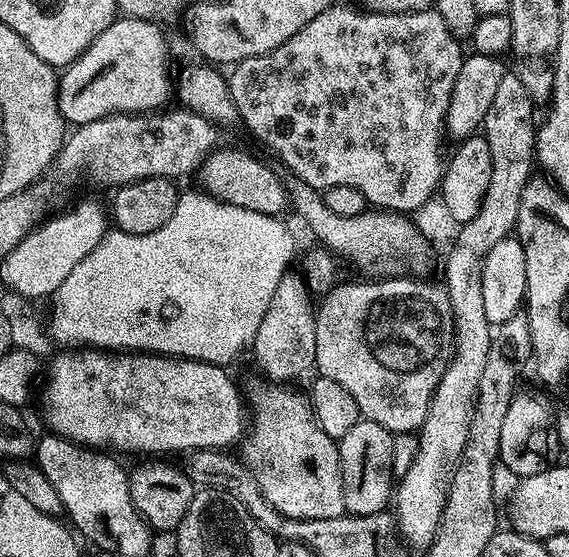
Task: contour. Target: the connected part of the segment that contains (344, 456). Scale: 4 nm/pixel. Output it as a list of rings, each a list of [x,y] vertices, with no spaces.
[[[361,420],[338,440],[340,448],[340,471],[344,489],[344,508],[349,514],[370,516],[380,510],[388,510],[390,495],[394,490],[392,473],[392,439],[391,434],[382,424]]]

